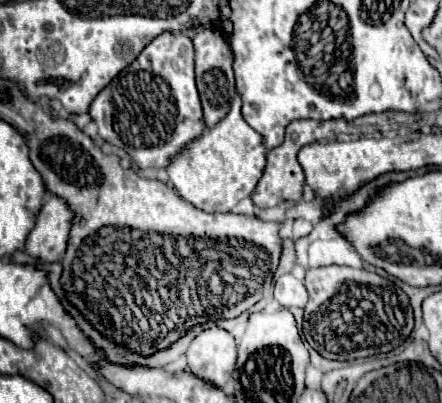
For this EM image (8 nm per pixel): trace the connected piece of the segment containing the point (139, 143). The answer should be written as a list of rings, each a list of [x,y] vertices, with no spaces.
[[[181,32],[157,36],[133,64],[97,94],[89,114],[99,124],[99,134],[123,148],[139,168],[165,166],[187,142],[205,130],[195,86],[191,38]]]

